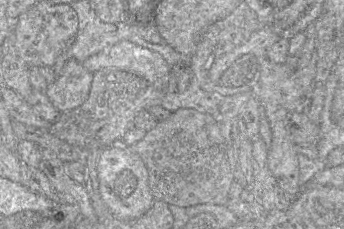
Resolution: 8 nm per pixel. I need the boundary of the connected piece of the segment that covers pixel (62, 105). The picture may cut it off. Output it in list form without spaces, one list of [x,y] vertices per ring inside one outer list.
[[[69,59],[61,74],[49,85],[46,94],[60,113],[77,108],[89,96],[93,75],[84,68],[83,62]]]

